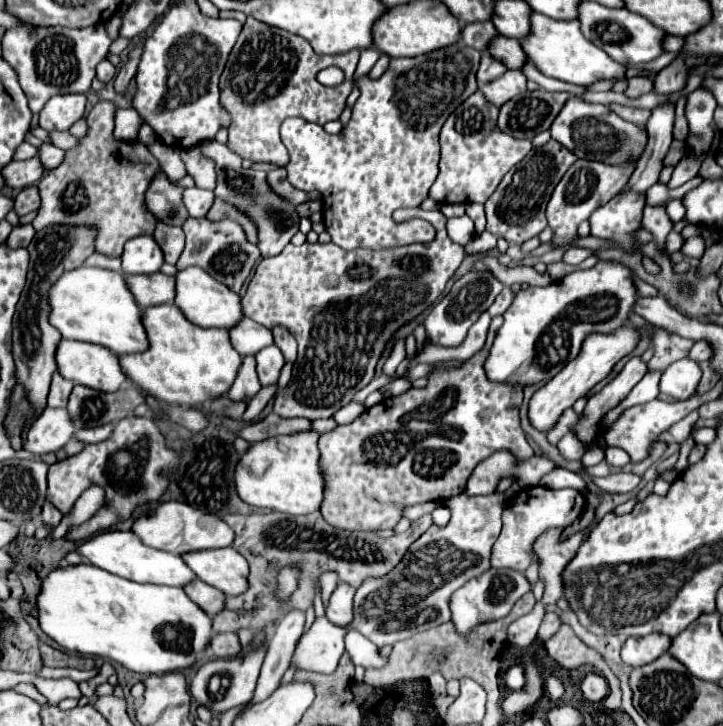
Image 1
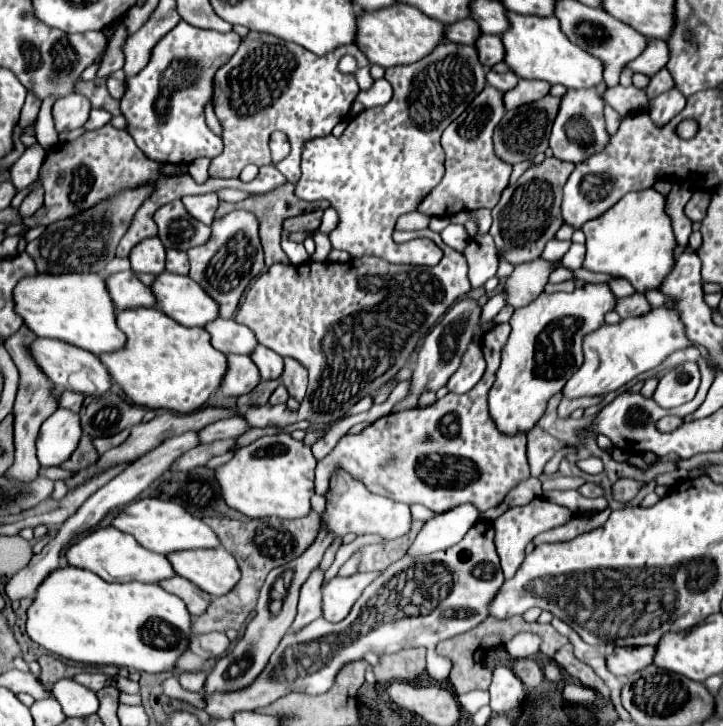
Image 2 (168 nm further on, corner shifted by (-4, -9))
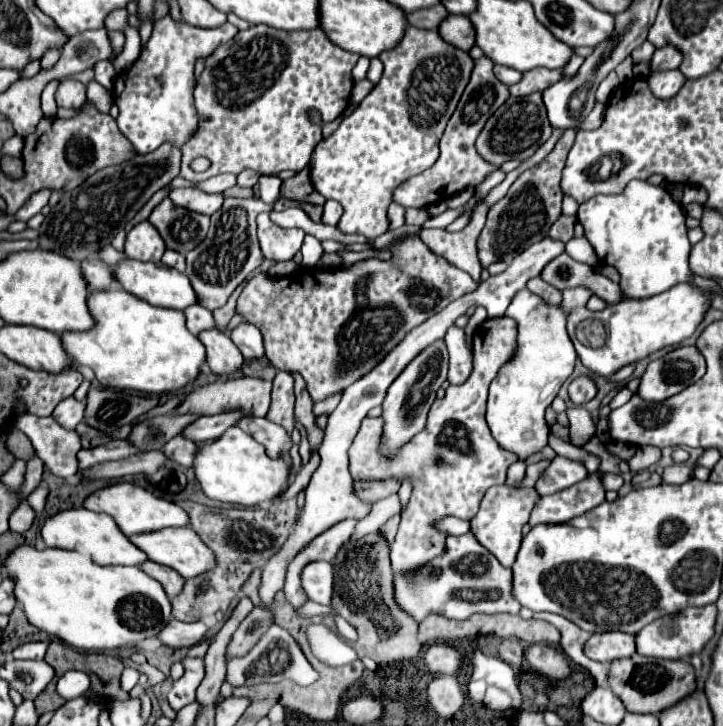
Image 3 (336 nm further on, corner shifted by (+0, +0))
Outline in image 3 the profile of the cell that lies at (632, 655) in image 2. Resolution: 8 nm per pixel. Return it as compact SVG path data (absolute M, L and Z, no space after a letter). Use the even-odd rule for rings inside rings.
M601 632L591 634L583 648L585 656L597 662L611 662L635 654L635 638L623 632Z

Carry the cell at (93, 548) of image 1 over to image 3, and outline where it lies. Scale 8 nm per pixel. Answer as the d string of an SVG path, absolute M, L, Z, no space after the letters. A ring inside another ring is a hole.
M69 508L69 510L61 510L49 516L41 528L41 538L45 546L77 550L81 554L91 556L91 560L101 566L109 566L109 564L139 566L143 560L147 560L147 556L137 546L133 546L123 532L119 532L111 516L97 514L85 508Z

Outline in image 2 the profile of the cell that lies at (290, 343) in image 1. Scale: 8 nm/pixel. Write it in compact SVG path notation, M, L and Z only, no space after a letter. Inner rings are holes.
M287 357L281 381L287 387L289 395L293 395L299 401L299 399L303 399L305 389L307 389L307 369L303 369L303 365L299 365L297 359Z

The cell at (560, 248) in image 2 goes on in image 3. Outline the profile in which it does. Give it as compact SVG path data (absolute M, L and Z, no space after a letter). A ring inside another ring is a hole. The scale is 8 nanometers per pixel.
M561 214L559 220L551 226L549 236L551 238L559 238L561 242L569 242L573 238L575 224L577 224L577 216L565 216L565 214Z

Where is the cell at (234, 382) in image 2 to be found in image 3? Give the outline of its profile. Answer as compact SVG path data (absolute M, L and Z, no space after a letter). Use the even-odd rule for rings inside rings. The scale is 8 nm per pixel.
M217 328L205 330L197 338L203 342L203 346L207 350L205 362L211 368L211 372L229 374L243 366L243 362L245 362L243 354L239 354L239 348L221 330L217 330Z

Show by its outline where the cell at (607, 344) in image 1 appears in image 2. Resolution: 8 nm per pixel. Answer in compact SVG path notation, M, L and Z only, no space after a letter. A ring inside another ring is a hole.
M657 307L639 319L623 319L619 325L603 325L603 329L589 333L583 339L585 363L581 369L565 383L563 397L605 397L609 391L615 391L629 383L643 371L655 369L663 363L673 351L691 345L683 335L683 325L675 311L667 307Z

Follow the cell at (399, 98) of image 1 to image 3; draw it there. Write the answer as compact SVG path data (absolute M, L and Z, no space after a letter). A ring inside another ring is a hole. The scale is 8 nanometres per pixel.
M415 26L407 28L395 48L379 54L379 60L385 66L379 84L327 140L319 142L311 156L311 180L315 182L315 190L343 206L343 216L337 226L345 234L363 234L369 240L375 240L389 228L387 206L391 204L395 186L435 164L443 130L457 108L475 64L467 52L443 42L435 30L419 30Z

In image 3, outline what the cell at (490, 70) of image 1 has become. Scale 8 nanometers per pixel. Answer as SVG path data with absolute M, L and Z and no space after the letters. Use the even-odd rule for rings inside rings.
M495 66L495 76L497 76L503 84L511 86L511 84L517 84L517 82L523 78L523 72L511 70L511 68L505 68L505 66Z

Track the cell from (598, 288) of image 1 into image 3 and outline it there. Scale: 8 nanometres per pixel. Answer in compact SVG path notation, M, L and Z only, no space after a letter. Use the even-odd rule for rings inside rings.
M519 290L505 316L513 318L519 326L517 354L491 382L487 424L501 448L513 452L519 460L527 460L547 446L549 428L545 424L545 410L557 396L561 384L573 374L577 352L565 330L567 320L561 306L549 306L529 290Z

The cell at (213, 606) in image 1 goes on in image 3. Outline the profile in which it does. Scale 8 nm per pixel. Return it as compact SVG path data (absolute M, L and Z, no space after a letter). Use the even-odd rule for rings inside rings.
M151 560L141 562L141 566L139 566L139 568L141 568L145 574L149 574L151 578L159 580L159 582L161 582L161 586L163 586L163 590L167 592L167 596L169 596L169 598L173 598L175 594L179 594L179 590L183 588L185 578L183 578L183 576L179 576L173 568L161 566L161 564L151 562Z

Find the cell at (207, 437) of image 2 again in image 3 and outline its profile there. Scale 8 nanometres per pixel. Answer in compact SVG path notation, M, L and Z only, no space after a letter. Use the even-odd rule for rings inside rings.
M247 416L247 418L243 418L243 422L239 422L239 428L243 428L247 434L255 436L257 442L265 446L269 458L289 456L289 450L293 446L291 434L285 432L281 426L275 426L273 422L267 422L265 418Z

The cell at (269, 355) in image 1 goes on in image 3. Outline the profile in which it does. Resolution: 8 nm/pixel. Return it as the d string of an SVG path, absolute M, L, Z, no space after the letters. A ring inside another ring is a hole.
M241 322L237 328L231 330L229 336L235 342L235 346L241 350L245 360L253 360L253 358L265 356L263 336L259 334L259 328L253 326L251 322Z

